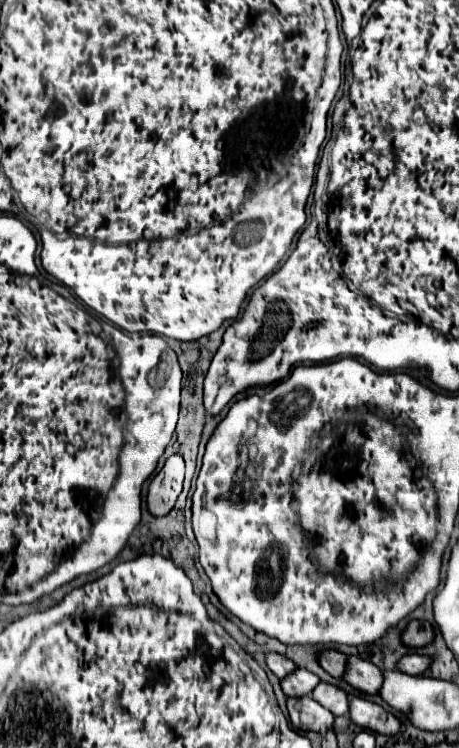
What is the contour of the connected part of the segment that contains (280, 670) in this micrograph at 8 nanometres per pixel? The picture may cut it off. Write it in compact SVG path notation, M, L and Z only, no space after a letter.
M266 653L266 665L278 679L282 679L286 673L296 669L296 665L292 661L288 661L286 657L280 657L278 653Z

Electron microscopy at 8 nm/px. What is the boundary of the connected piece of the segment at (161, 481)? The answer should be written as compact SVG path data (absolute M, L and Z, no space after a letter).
M172 455L148 487L146 495L148 513L154 517L166 517L182 491L182 481L184 481L184 459L180 455Z

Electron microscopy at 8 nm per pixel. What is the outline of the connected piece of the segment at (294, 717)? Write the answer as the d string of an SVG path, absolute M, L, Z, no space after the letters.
M310 695L304 697L288 697L286 701L290 721L296 729L302 731L320 731L322 727L332 727L334 715L316 703Z

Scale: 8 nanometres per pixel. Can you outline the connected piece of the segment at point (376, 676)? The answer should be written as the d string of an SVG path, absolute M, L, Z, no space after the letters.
M348 657L346 661L346 671L344 671L344 681L352 685L358 691L364 691L368 695L378 693L380 681L382 681L382 671L372 665L370 661L364 661L360 657Z

